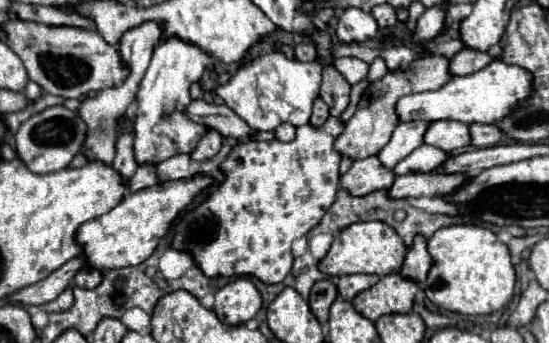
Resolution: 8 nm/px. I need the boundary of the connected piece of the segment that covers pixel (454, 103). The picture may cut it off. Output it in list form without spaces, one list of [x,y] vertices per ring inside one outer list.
[[[493,60],[489,66],[481,68],[479,72],[473,72],[471,76],[453,76],[439,90],[403,96],[397,102],[397,114],[403,122],[459,120],[465,124],[495,124],[503,120],[503,116],[511,116],[511,108],[519,108],[519,104],[523,104],[527,96],[531,96],[531,72],[519,66],[503,64],[503,60]]]

